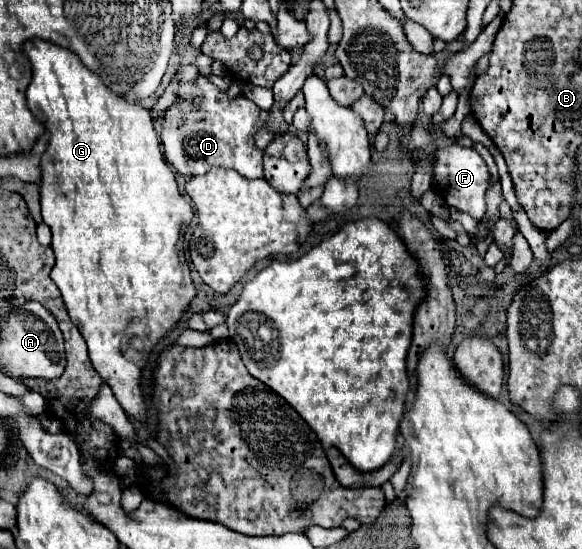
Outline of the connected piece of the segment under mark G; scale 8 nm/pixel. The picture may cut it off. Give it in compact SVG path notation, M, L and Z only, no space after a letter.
M29 39L23 43L23 53L31 63L31 83L25 91L27 97L27 107L29 111L43 123L43 127L49 131L49 141L47 141L47 149L41 155L41 215L43 215L43 223L49 225L49 229L53 231L53 241L51 241L51 249L55 253L55 267L51 271L51 279L53 283L59 287L65 307L69 311L71 321L77 325L77 329L81 331L87 347L89 347L89 359L93 363L93 367L97 369L97 373L101 375L101 379L111 387L113 395L117 397L119 405L133 415L139 421L145 421L145 403L141 397L141 389L139 389L139 379L141 379L141 369L147 361L147 355L151 353L153 345L179 321L179 317L183 315L183 311L189 307L191 299L195 297L195 287L189 275L189 267L185 263L184 256L184 238L182 234L183 225L189 223L193 219L193 209L191 205L183 199L183 195L179 193L177 181L173 171L167 167L163 153L161 153L161 143L155 131L155 121L149 113L149 109L145 109L141 103L129 101L123 95L113 93L109 87L105 87L105 83L101 83L99 75L93 75L91 69L87 69L79 55L75 51L69 51L69 47L61 47L55 43L49 43L45 39Z

